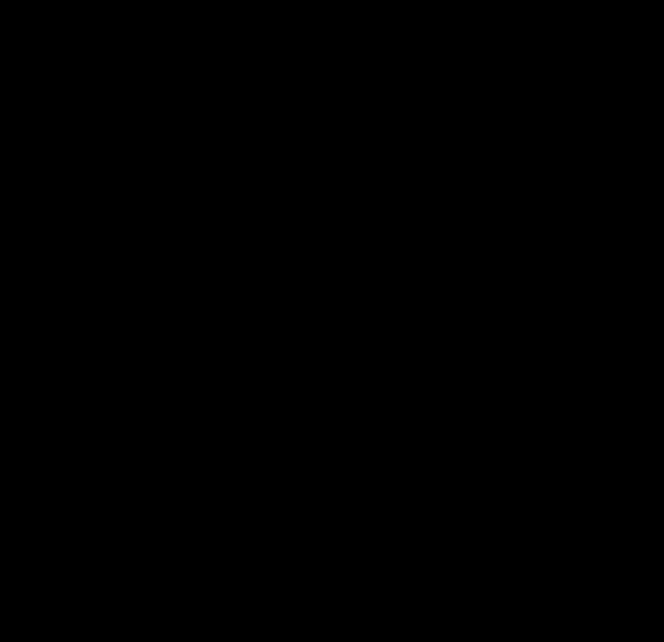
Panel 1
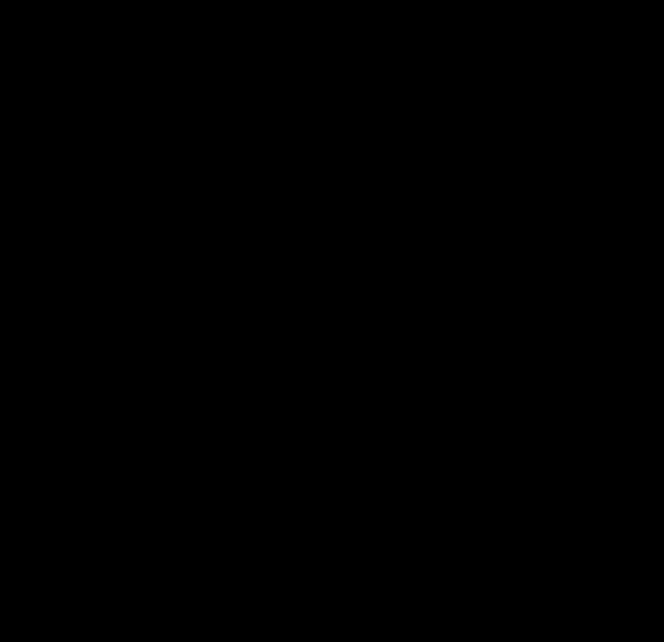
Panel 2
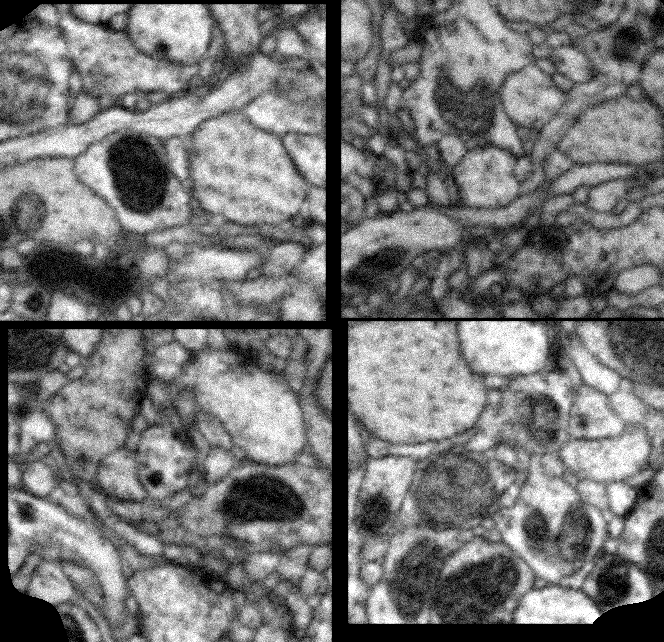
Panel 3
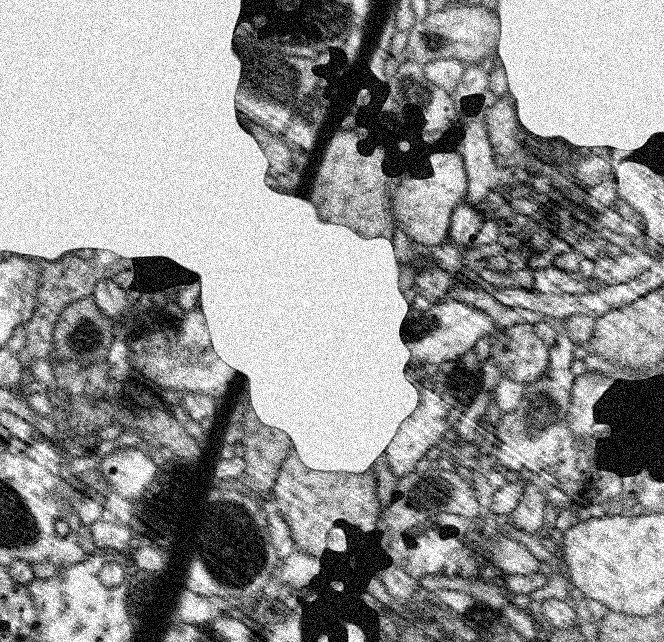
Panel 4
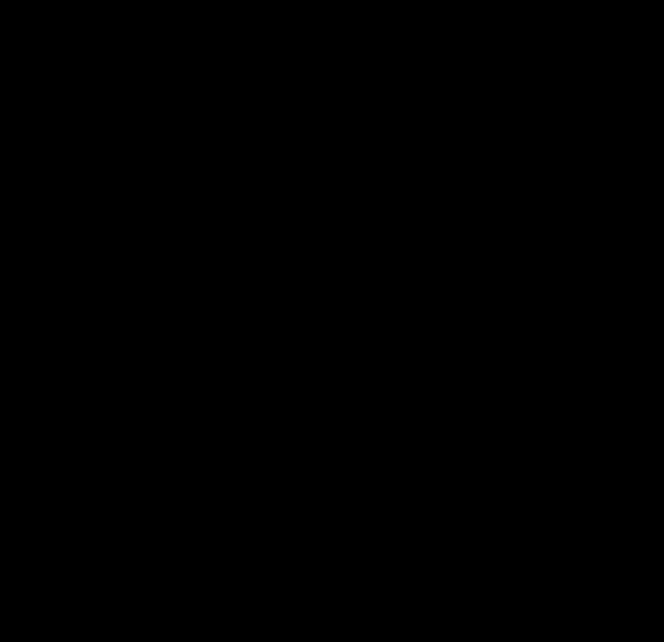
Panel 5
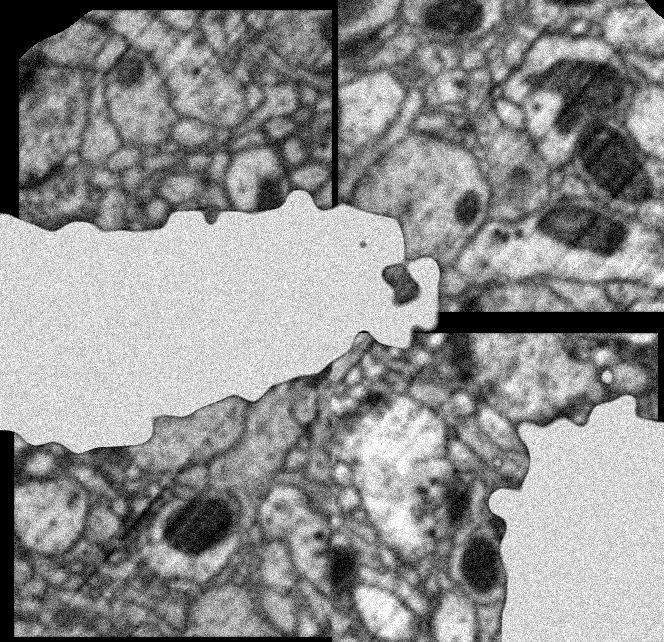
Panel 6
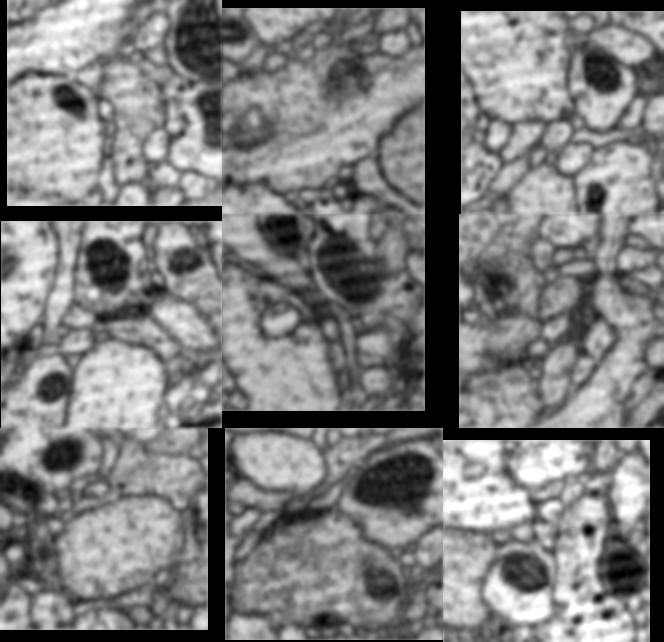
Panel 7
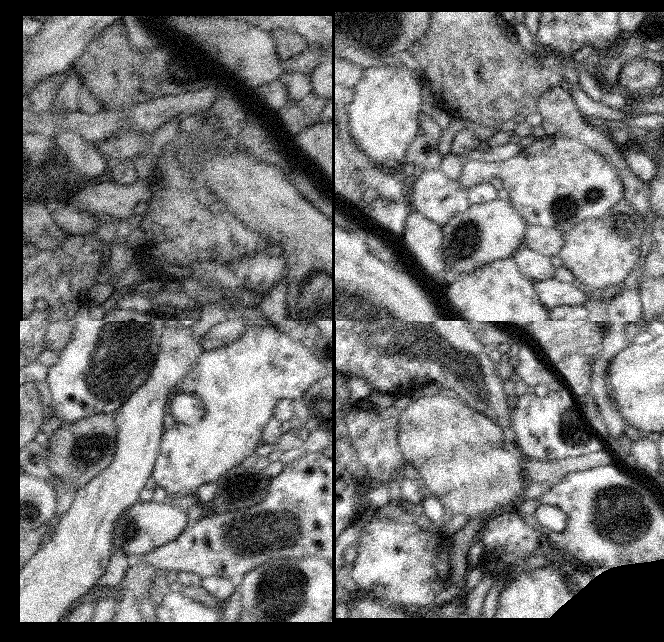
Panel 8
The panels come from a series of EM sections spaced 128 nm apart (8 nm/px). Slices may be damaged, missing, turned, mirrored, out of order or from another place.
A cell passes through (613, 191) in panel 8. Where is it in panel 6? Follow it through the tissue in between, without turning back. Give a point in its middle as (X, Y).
(200, 87)

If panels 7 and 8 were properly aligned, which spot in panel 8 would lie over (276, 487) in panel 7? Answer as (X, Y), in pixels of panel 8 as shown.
(408, 123)

